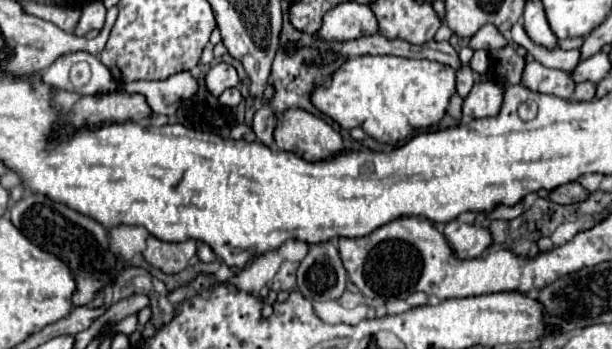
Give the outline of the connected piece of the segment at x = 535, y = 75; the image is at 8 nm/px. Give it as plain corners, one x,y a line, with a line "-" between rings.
538,61
526,63
524,75
522,75
522,85
528,87
530,91
550,93
550,95
556,95
560,99
570,99
574,93
574,87
576,87
570,73
544,67

